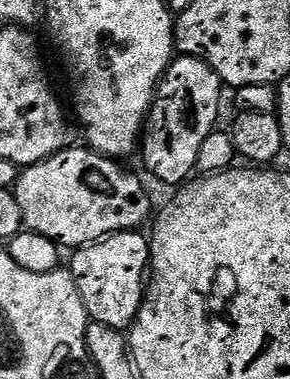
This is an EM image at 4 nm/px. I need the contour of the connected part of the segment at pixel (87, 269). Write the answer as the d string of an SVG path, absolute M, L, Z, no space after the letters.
M138 230L117 231L99 242L80 247L69 264L88 316L101 325L126 332L134 323L145 294L145 272L151 262L151 244Z

